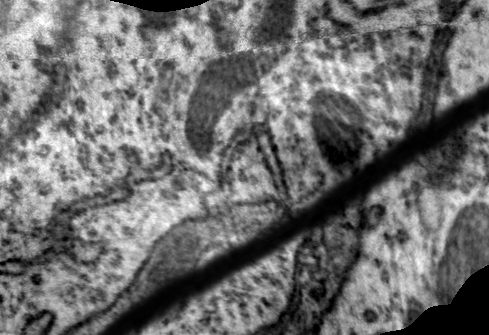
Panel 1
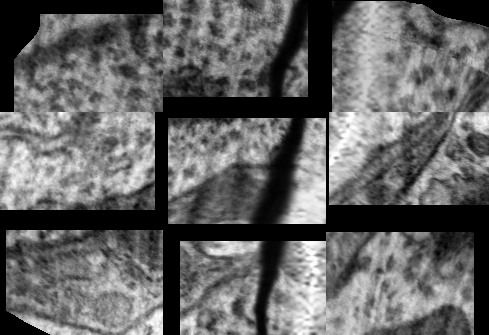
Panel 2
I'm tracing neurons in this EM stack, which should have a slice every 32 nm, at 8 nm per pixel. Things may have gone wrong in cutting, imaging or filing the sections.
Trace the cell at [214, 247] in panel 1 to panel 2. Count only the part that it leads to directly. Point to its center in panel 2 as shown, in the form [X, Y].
[236, 245]

